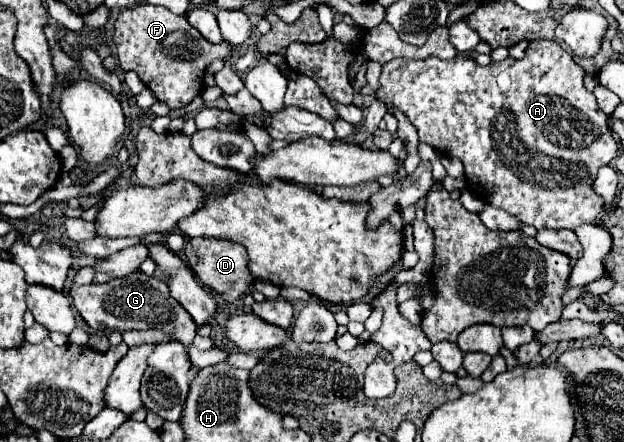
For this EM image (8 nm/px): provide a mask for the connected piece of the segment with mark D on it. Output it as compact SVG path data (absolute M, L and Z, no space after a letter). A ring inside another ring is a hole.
M187 239L185 241L185 257L189 261L189 267L201 281L205 289L209 289L213 295L223 297L225 303L233 303L241 295L245 295L253 283L253 275L247 269L247 251L243 245L227 241L227 239Z

